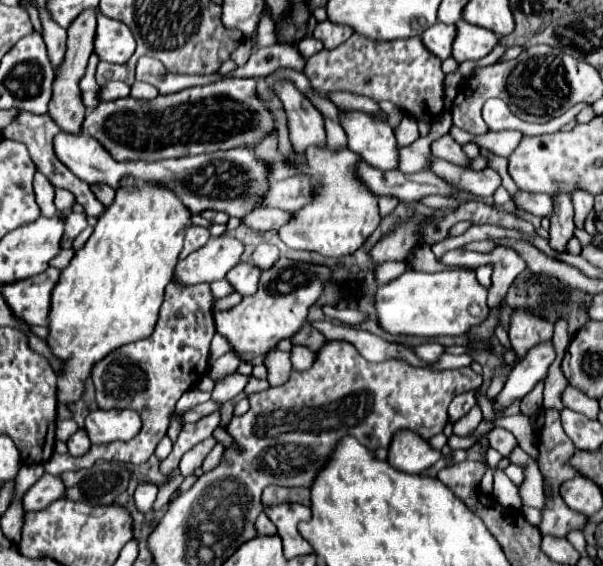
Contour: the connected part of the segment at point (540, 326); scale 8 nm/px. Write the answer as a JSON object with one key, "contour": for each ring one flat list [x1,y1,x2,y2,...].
{"contour":[[529,308,513,310,511,326,509,326,509,340,513,350,517,352,517,360,521,360,529,348,539,342,553,338,553,324,547,318,541,318,537,312]]}

